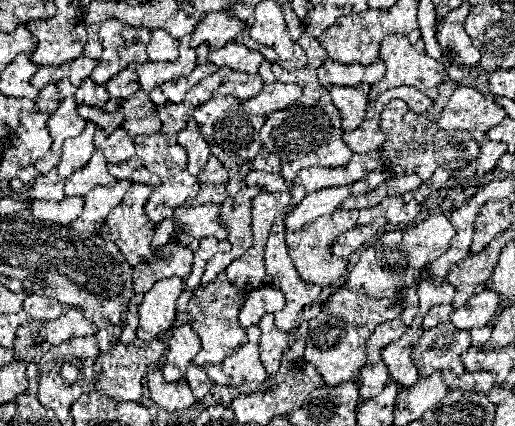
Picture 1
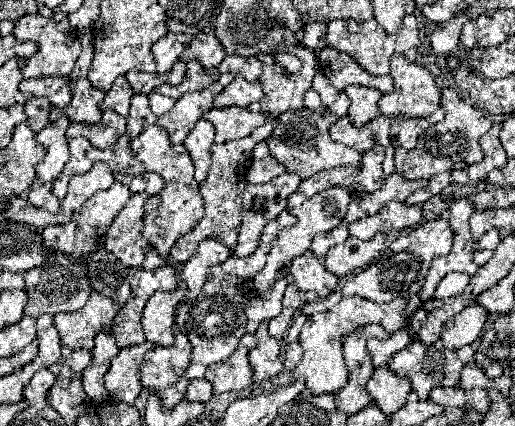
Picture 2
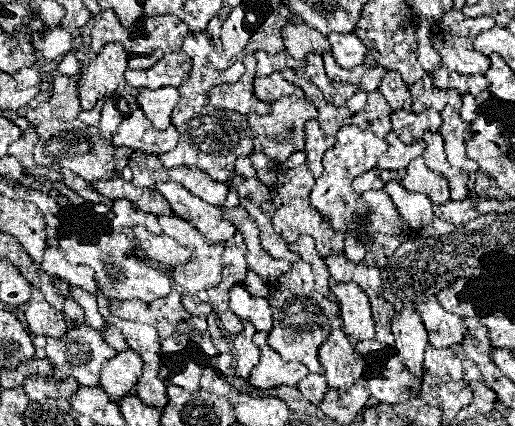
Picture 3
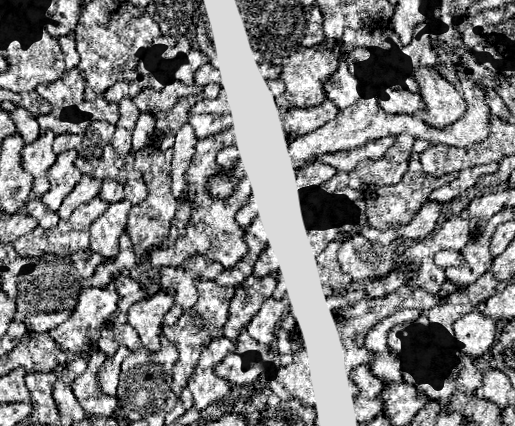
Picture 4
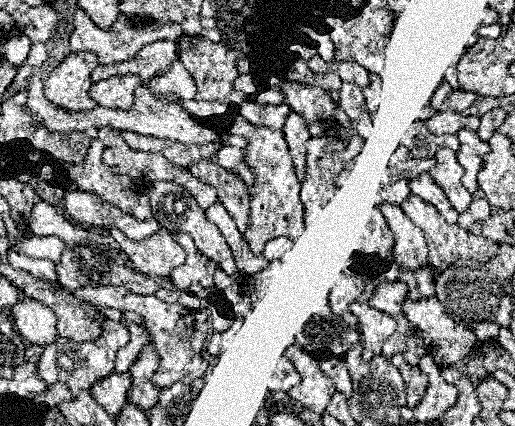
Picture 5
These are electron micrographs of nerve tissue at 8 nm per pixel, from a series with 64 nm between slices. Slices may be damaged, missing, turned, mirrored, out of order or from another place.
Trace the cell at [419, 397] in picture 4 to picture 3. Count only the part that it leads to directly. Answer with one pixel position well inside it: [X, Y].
[118, 376]

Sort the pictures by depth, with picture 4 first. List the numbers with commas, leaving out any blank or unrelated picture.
4, 5, 2, 3, 1

